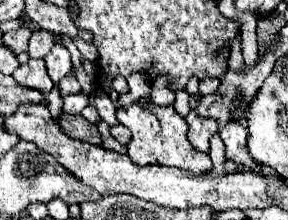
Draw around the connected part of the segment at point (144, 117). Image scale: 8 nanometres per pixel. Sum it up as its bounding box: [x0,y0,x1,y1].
[116,101,212,175]

